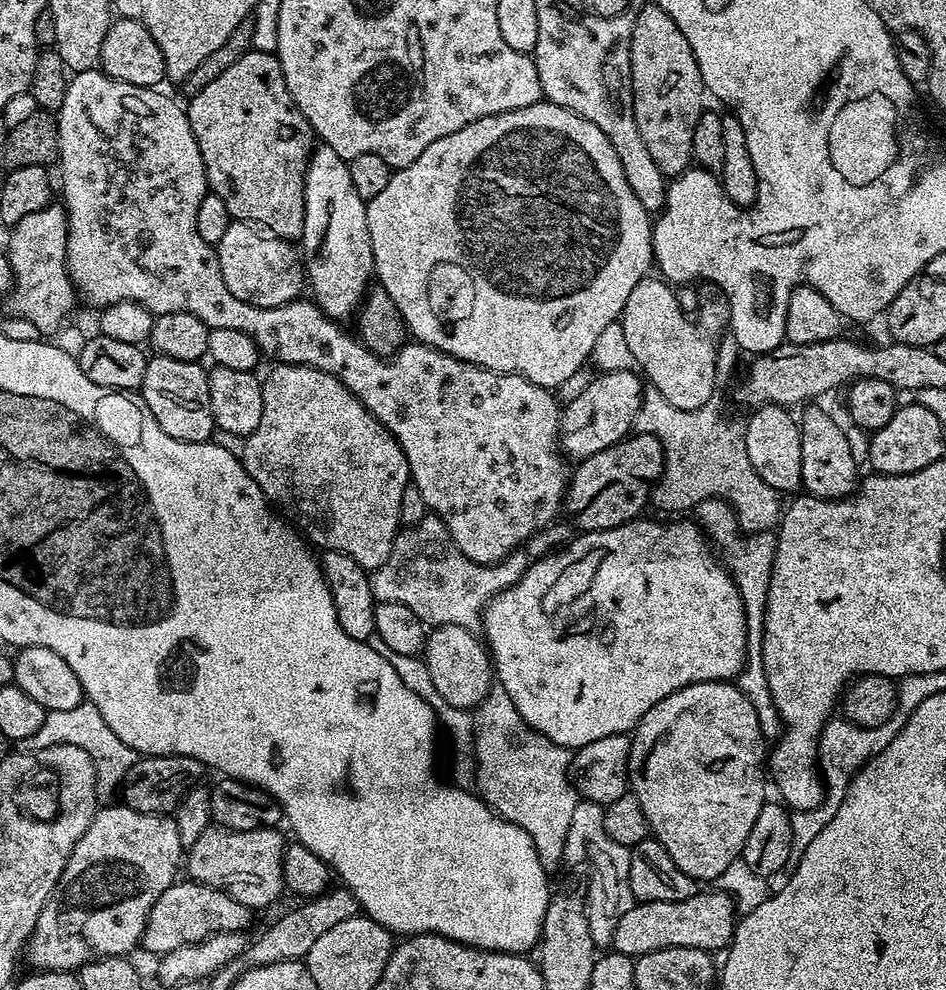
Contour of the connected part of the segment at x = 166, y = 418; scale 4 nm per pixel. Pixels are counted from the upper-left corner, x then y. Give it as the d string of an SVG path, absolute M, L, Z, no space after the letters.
M159 354L153 355L148 361L138 392L143 396L146 406L150 406L150 414L154 414L158 426L162 426L170 438L191 444L202 444L213 439L216 423L210 410L209 369L204 366L194 360L182 362L178 358Z

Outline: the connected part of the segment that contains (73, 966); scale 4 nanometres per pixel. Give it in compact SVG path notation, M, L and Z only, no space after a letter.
M104 806L97 811L96 817L92 819L90 822L90 826L86 830L86 834L82 834L82 838L78 838L78 846L74 846L74 850L70 854L70 858L66 862L66 870L62 870L62 878L58 883L56 883L56 889L52 891L50 894L50 898L46 902L46 906L42 906L42 914L38 914L38 922L34 926L34 930L32 931L32 937L28 939L26 945L26 960L29 960L30 963L33 964L33 969L43 970L45 972L76 972L83 966L84 964L89 964L90 962L94 962L95 960L101 960L102 958L106 958L107 956L128 956L131 953L131 948L141 943L144 938L144 927L146 926L146 922L148 921L148 915L150 914L150 910L154 906L154 902L156 899L163 894L168 887L174 883L177 883L178 875L176 876L176 867L181 867L182 864L182 849L180 847L180 839L178 838L178 826L176 825L175 819L171 815L165 814L163 816L155 816L154 814L142 814L138 810L130 810L129 808L125 808L123 806L117 806L117 808L106 808L110 806Z

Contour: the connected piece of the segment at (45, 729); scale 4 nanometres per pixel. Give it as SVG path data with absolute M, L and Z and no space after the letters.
M85 700L72 710L47 711L43 724L37 734L17 741L17 749L22 752L36 752L38 749L48 749L50 746L72 745L86 750L94 762L96 778L96 794L101 801L108 799L123 785L124 778L134 766L140 755L122 742L105 722L93 704Z

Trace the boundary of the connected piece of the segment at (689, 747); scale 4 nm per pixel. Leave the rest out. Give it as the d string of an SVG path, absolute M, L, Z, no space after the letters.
M715 680L714 682L698 682L662 698L637 722L635 728L630 733L632 745L630 746L630 758L628 759L628 783L631 795L638 798L638 806L642 806L642 814L646 814L646 822L651 835L674 858L678 870L682 870L691 880L697 882L714 882L730 866L730 862L741 859L746 838L750 838L750 829L754 827L754 822L758 818L758 810L766 803L764 796L764 780L766 784L766 748L764 743L766 737L762 726L758 722L758 714L754 714L754 706L748 696L742 694L742 690L735 683L727 680Z

